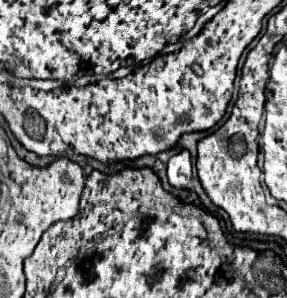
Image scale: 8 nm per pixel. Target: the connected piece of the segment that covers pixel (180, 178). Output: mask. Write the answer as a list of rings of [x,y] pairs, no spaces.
[[[179,151],[167,163],[167,179],[175,189],[187,189],[191,181],[191,155],[189,151]]]

